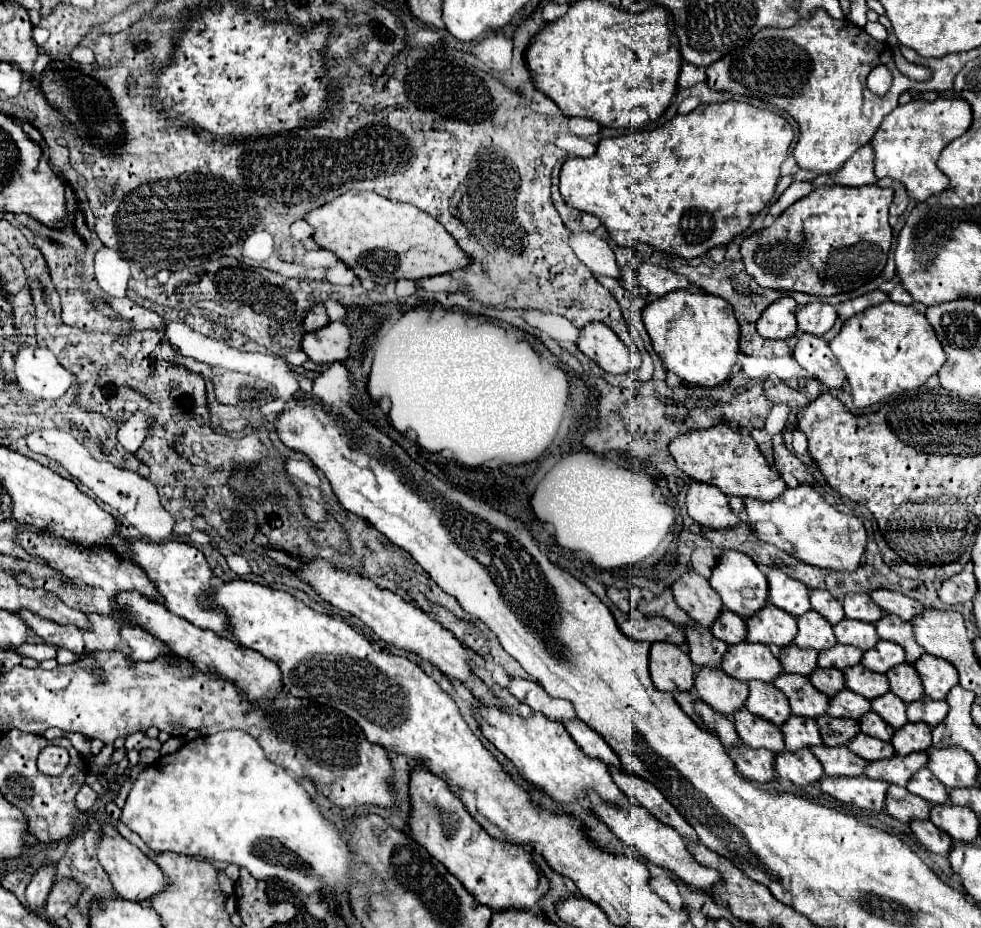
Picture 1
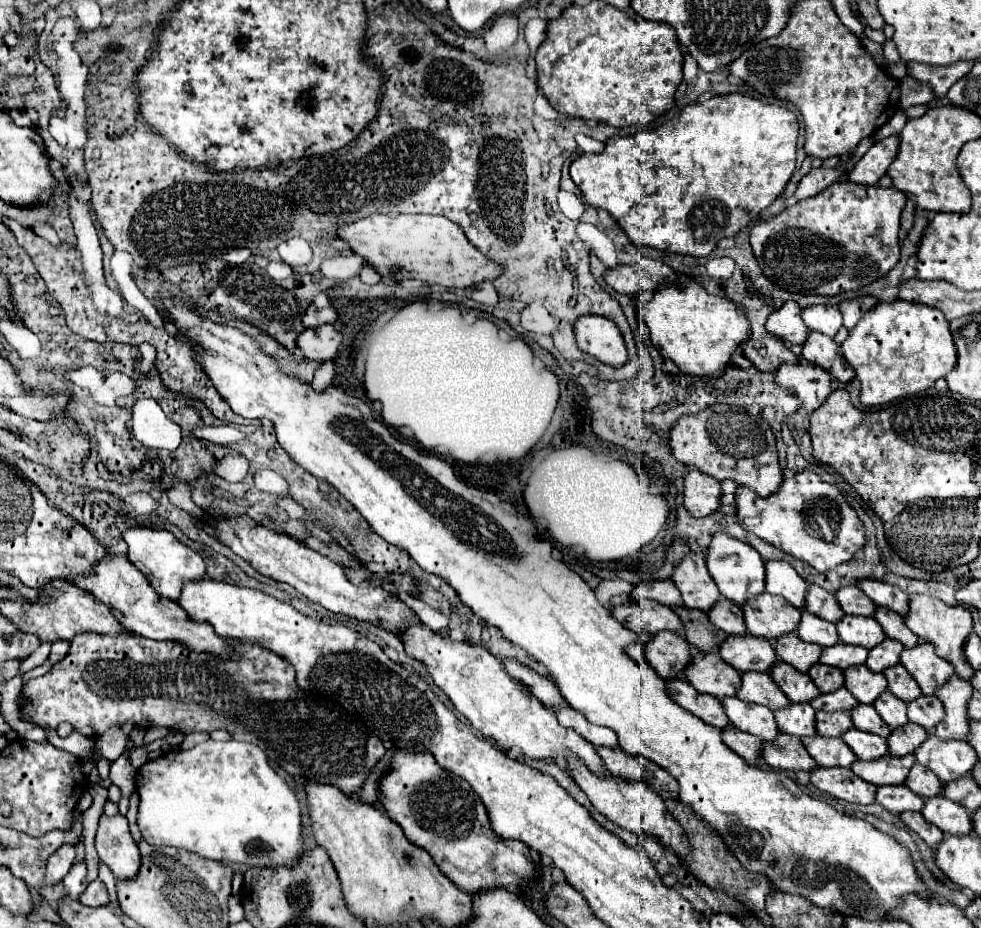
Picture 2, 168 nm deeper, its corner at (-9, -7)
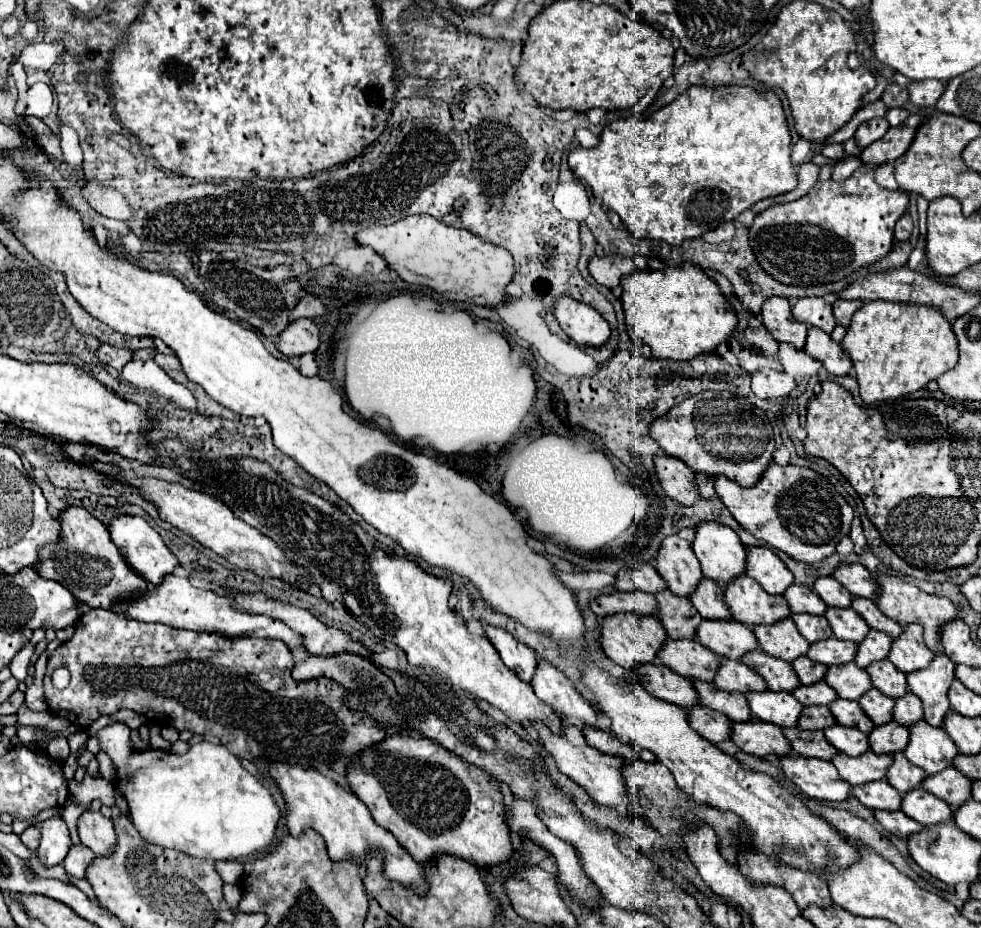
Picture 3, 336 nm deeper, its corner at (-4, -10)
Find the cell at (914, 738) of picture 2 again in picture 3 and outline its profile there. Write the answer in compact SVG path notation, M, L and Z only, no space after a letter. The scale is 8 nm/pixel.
M890 720L888 724L874 726L874 730L868 734L868 744L876 754L892 754L902 752L908 744L908 728L902 724L896 724Z

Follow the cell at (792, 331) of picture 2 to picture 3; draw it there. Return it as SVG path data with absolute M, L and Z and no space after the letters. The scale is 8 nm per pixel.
M770 296L762 306L762 322L764 328L778 340L790 342L796 348L804 348L808 326L800 324L790 310L790 304L782 296Z

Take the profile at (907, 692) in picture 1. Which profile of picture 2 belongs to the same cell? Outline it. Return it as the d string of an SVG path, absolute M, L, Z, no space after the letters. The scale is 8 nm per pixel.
M903 665L889 667L883 673L885 673L887 681L889 681L889 691L895 693L901 701L909 703L909 701L915 701L917 697L923 695L917 681L913 681L913 677L909 677L909 673L907 673L907 669Z

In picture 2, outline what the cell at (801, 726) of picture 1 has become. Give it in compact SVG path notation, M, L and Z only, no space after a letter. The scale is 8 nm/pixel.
M791 703L787 709L775 711L775 721L779 731L795 735L795 737L813 737L815 731L815 711L807 703Z

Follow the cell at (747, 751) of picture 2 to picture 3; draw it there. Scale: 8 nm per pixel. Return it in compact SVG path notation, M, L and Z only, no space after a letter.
M696 706L696 708L686 710L686 716L688 716L688 724L706 740L722 744L724 740L730 738L728 734L730 720L724 714L704 708L704 706Z

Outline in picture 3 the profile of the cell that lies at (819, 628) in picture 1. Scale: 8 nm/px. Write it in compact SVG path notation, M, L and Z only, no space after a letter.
M792 614L792 620L798 626L798 632L812 644L818 640L826 640L832 636L830 624L824 616L812 616L812 614Z

